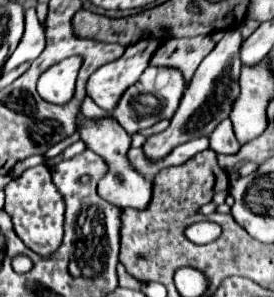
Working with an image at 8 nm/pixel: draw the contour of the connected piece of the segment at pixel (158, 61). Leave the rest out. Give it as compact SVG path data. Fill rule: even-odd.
M191 37L169 39L161 44L151 59L151 65L157 67L177 67L185 75L185 85L189 85L189 77L199 67L203 57L215 47L211 37Z

